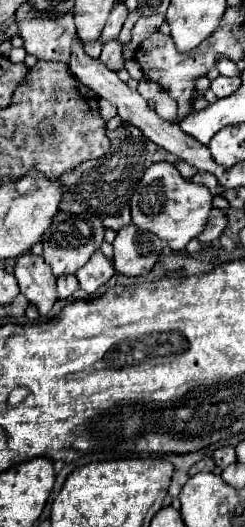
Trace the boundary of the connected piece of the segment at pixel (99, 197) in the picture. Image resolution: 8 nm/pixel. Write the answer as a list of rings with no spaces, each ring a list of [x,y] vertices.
[[[121,124],[121,128],[107,132],[107,136],[111,138],[111,148],[107,156],[101,156],[99,160],[87,160],[59,178],[63,180],[63,186],[65,186],[65,200],[61,202],[63,206],[61,210],[71,214],[91,212],[101,218],[105,228],[111,228],[117,232],[129,224],[129,198],[133,194],[135,184],[141,180],[143,172],[153,162],[161,162],[161,160],[171,162],[187,180],[191,180],[193,174],[197,172],[193,166],[185,164],[175,154],[159,148],[157,144],[151,144],[151,140],[147,140],[143,132],[139,132],[139,128],[135,128],[133,124]]]

